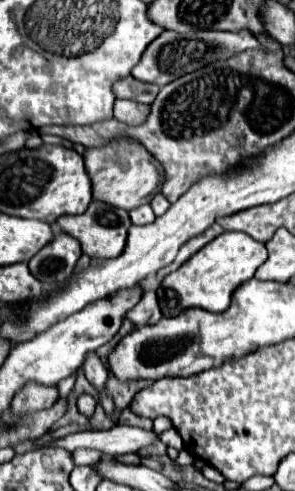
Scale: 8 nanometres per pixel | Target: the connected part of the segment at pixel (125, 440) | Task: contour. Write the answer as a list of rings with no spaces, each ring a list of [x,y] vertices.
[[[113,426],[111,430],[97,432],[97,430],[85,430],[85,432],[73,432],[65,438],[53,438],[49,444],[57,444],[61,448],[67,448],[73,452],[75,448],[97,448],[103,454],[117,456],[127,452],[139,452],[141,448],[147,448],[155,442],[157,434],[151,430],[141,430],[133,426]]]

